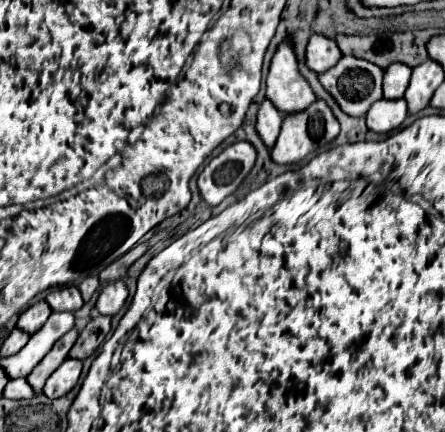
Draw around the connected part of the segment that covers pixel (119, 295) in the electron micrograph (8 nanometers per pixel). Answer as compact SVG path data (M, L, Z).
M116 280L116 282L110 282L108 286L104 286L100 290L100 296L96 300L96 310L100 314L108 314L108 316L114 316L120 312L120 308L124 306L126 302L126 296L128 296L128 288L122 280Z

